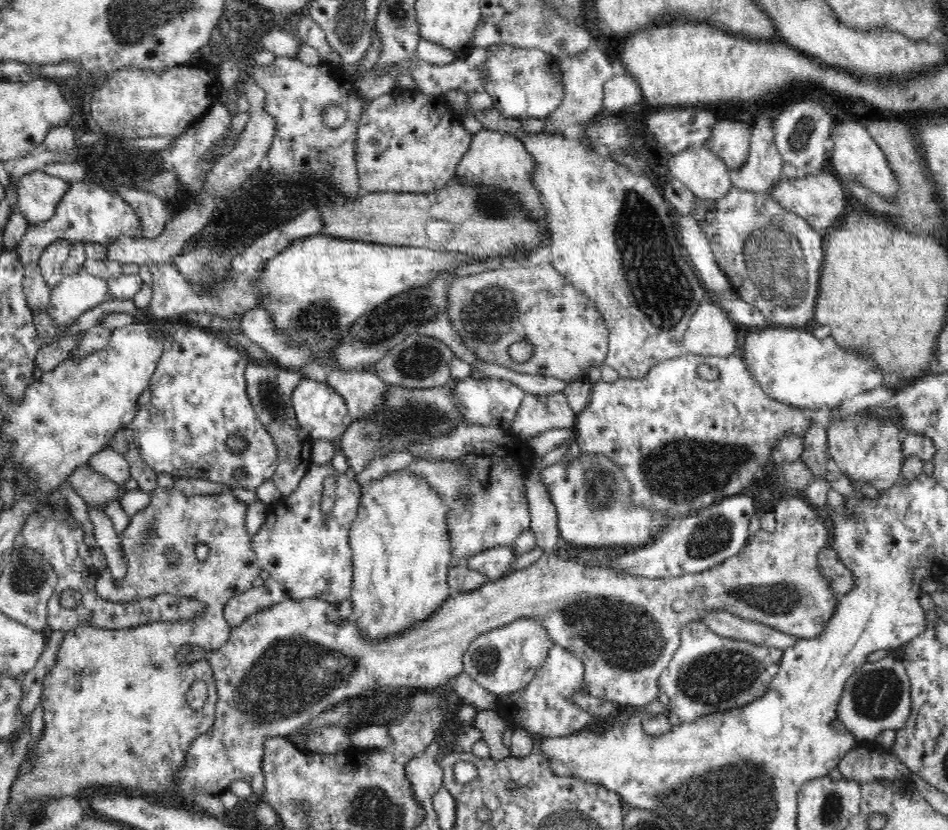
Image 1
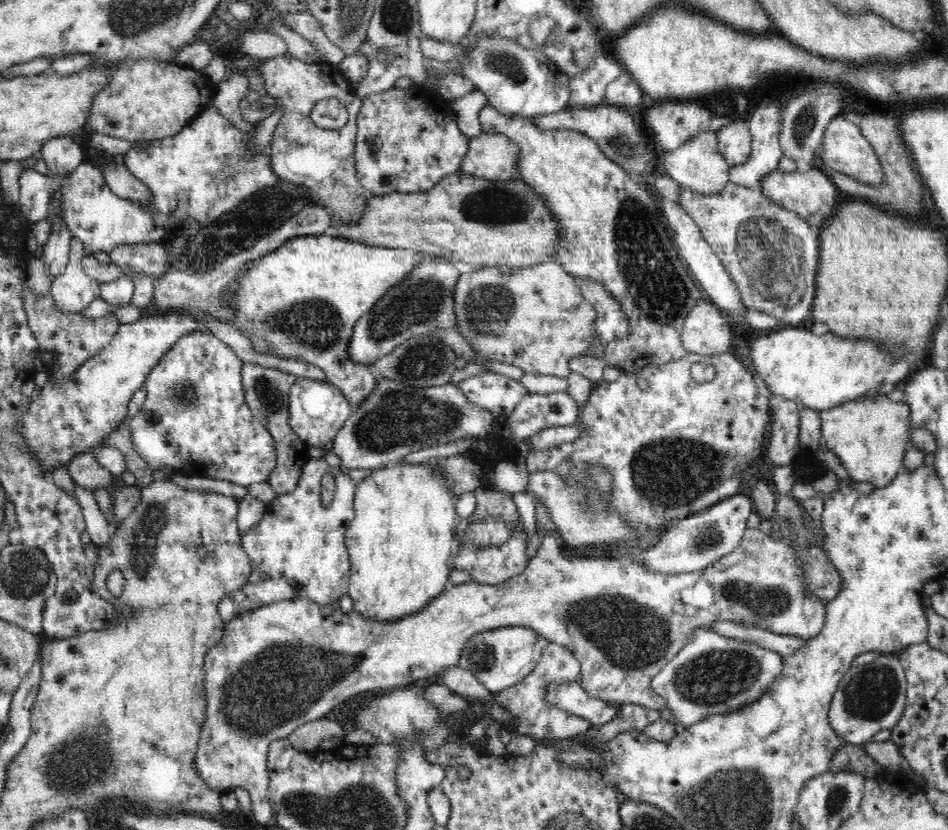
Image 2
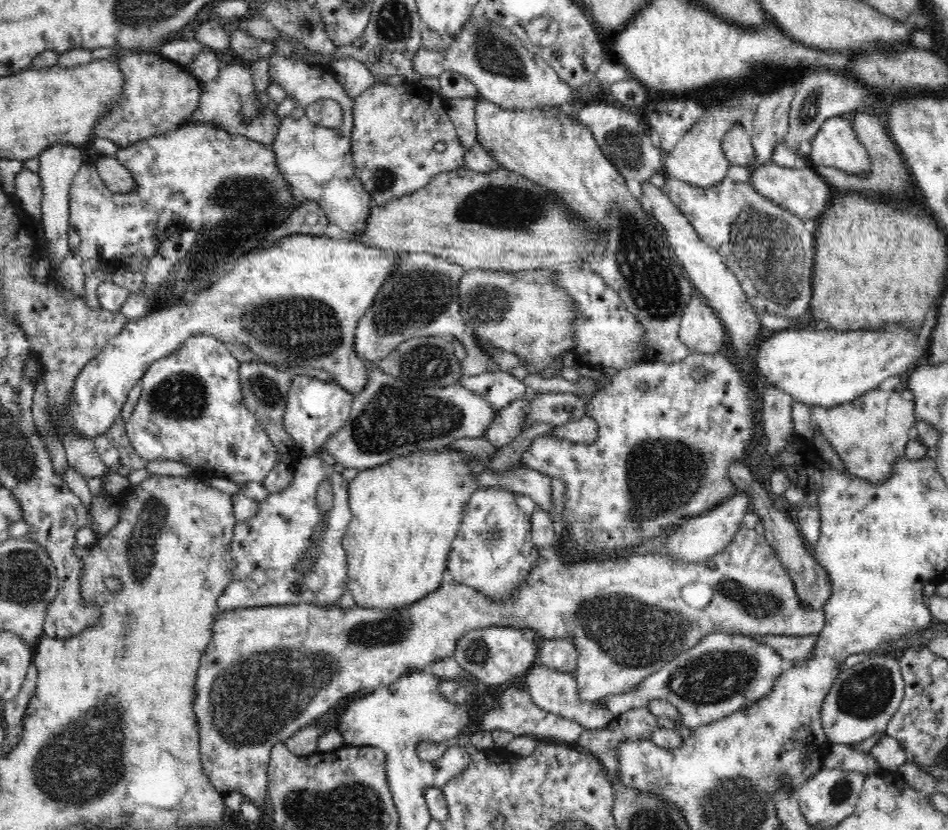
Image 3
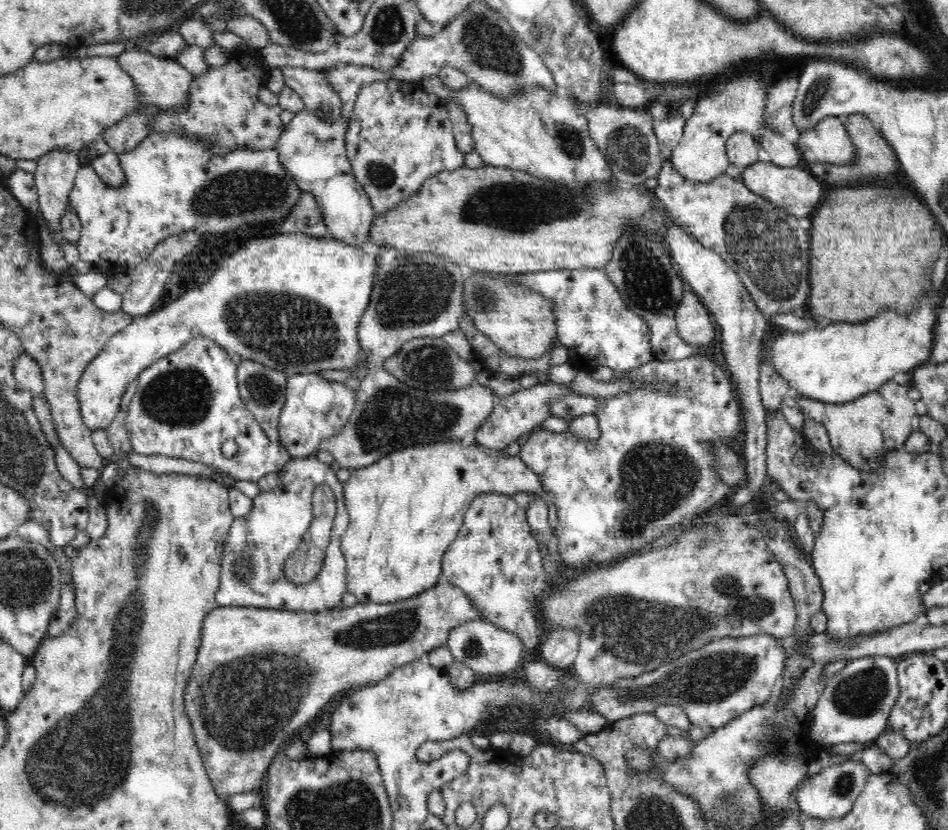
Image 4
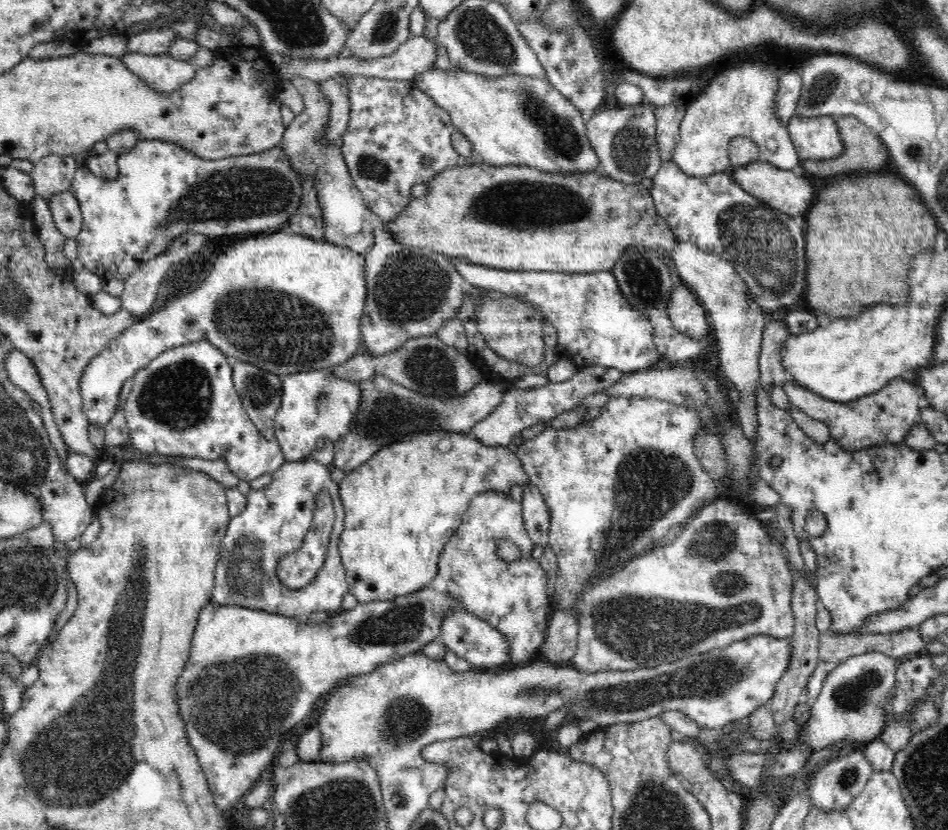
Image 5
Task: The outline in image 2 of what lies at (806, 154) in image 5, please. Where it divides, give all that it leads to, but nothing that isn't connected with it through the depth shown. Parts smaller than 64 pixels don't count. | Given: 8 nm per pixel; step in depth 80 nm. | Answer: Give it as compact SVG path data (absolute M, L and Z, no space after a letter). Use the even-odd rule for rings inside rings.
M841 116L830 120L818 149L819 166L830 167L838 172L839 175L854 177L854 180L861 183L872 186L881 185L883 183L883 170L880 166L880 161L875 155L871 144L863 136L860 126L856 126L856 124Z

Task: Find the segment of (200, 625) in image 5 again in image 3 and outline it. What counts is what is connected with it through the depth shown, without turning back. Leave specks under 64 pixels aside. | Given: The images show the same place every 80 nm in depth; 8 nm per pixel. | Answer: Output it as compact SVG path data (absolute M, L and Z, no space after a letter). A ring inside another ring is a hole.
M744 524L740 527L734 540L724 548L721 552L714 553L714 558L706 560L706 562L692 562L685 564L677 562L673 558L666 556L664 552L654 550L647 554L622 554L612 558L598 557L592 561L584 561L572 565L564 564L560 560L560 556L556 554L554 545L543 547L540 550L539 560L535 563L530 577L522 582L516 588L515 596L504 603L494 603L484 592L474 590L465 584L458 584L454 581L444 580L440 586L428 594L426 598L402 608L402 610L371 610L370 608L361 608L360 606L352 606L346 610L338 605L330 607L318 607L310 604L287 605L287 606L260 606L253 609L236 609L230 611L218 612L215 616L211 639L206 650L202 653L198 677L195 682L195 695L193 698L193 709L198 717L199 728L199 749L201 754L202 769L204 774L210 779L214 788L222 795L234 791L240 791L261 813L265 812L264 796L267 791L268 780L267 772L269 769L269 760L272 748L276 743L285 742L290 736L294 736L300 728L311 724L322 714L326 714L332 706L336 706L336 702L352 692L358 690L377 689L378 687L391 685L394 681L398 682L398 678L402 678L404 674L416 672L416 670L430 670L434 662L451 657L457 645L457 640L461 639L466 633L474 629L486 628L487 626L496 625L497 627L530 627L543 640L559 639L564 637L570 638L572 644L576 645L577 668L573 678L577 683L577 692L580 700L584 702L600 701L611 694L626 692L628 689L635 689L640 683L643 683L650 674L655 674L661 670L667 662L674 660L682 652L694 648L708 634L714 632L724 632L726 634L750 635L750 634L769 634L772 635L811 635L820 634L825 625L825 611L823 609L804 612L802 603L796 595L795 586L788 575L788 571L784 565L778 561L778 554L774 551L774 547L770 547L766 541L765 535L760 535L756 530L748 530ZM692 582L704 582L704 584L716 584L716 592L712 590L712 600L706 608L700 610L690 610L690 604L684 602L682 588L692 584Z

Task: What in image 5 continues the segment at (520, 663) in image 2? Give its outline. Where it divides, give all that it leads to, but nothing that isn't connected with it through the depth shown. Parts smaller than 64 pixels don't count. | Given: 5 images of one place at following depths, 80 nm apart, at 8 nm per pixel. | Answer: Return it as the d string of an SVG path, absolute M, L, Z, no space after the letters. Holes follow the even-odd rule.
M463 608L445 615L441 624L440 640L460 658L467 660L474 670L499 671L511 664L507 654L509 642L506 642L503 634Z

